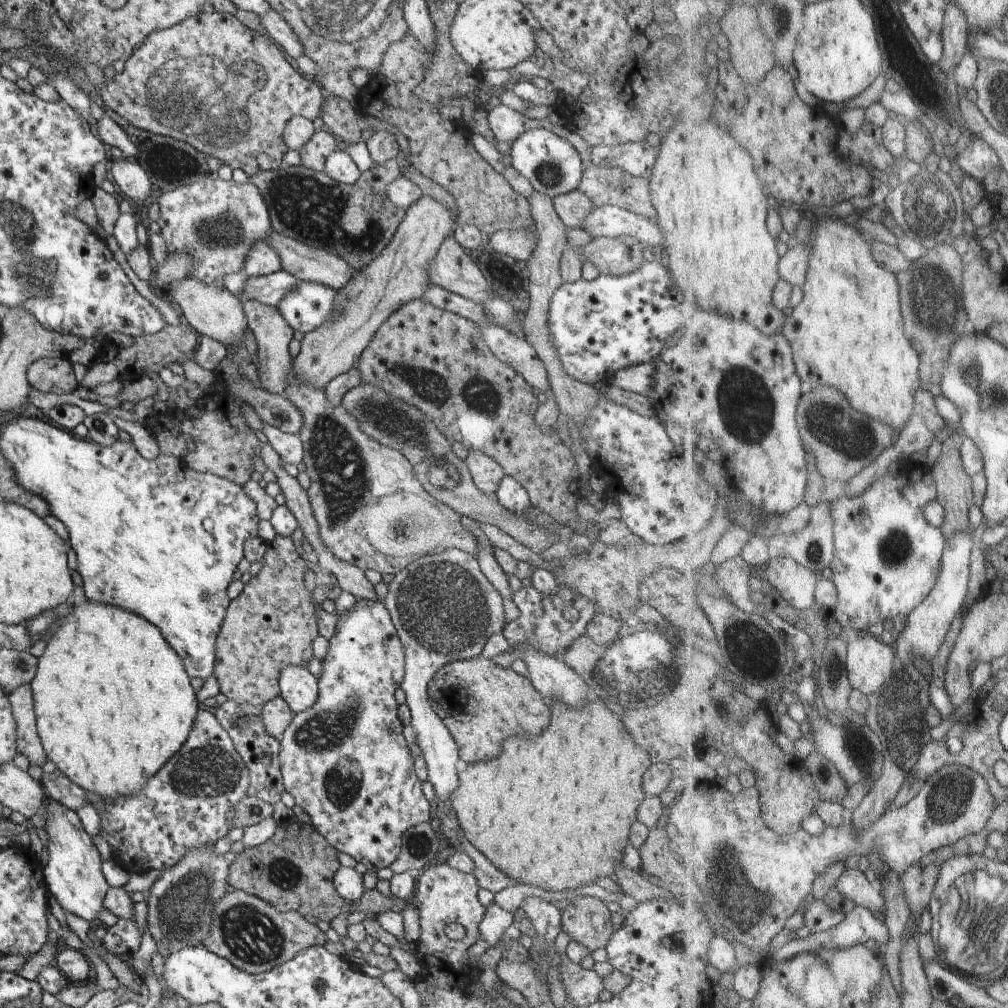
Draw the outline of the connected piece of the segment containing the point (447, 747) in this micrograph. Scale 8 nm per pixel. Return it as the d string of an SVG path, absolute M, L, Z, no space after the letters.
M448 549L439 555L418 558L400 570L389 584L384 600L405 648L405 673L400 687L411 710L411 725L416 729L416 743L426 763L427 780L435 790L437 808L434 812L440 819L440 833L458 851L462 851L456 833L459 820L455 810L445 804L459 787L456 769L459 750L449 728L430 702L428 685L444 665L482 655L489 635L506 628L503 599L480 570L476 556L460 549Z

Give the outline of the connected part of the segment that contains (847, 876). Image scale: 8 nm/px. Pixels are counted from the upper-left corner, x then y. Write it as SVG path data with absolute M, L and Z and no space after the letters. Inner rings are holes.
M848 868L836 888L860 906L871 908L874 912L880 910L886 913L887 898L884 894L884 882L881 880L870 882L866 872L862 872L859 868Z

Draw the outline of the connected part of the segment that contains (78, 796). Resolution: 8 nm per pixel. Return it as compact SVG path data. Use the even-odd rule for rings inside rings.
M48 761L43 766L41 784L48 799L67 806L73 811L80 810L88 804L84 789L72 782L57 766L54 761Z

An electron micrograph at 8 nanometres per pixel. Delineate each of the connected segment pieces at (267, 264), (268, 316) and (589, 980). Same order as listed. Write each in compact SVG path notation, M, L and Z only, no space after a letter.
M258 240L252 244L243 260L241 271L248 277L269 275L282 269L279 256L266 242Z
M249 300L241 303L241 305L247 318L247 326L257 340L259 354L258 374L262 389L267 396L272 394L283 396L287 383L286 379L292 368L288 344L294 338L293 328L282 318L280 311L276 307L262 304L257 300Z
M568 962L568 974L566 974L566 964L562 966L562 986L566 992L567 1000L575 1007L587 1007L598 1001L600 992L604 989L602 978L594 969L585 969L578 963Z

